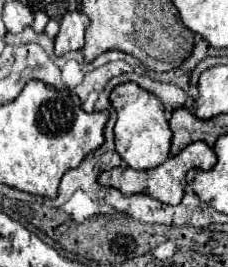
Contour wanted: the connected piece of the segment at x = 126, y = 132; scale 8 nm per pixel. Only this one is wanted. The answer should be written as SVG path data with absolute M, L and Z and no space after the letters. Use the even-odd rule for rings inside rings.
M135 83L117 85L109 95L111 105L117 111L115 123L115 151L121 155L125 165L131 169L153 169L159 167L169 157L171 145L171 129L165 119L163 103L155 99L149 91L143 91Z

